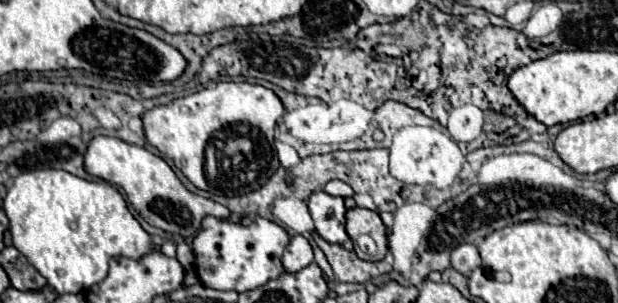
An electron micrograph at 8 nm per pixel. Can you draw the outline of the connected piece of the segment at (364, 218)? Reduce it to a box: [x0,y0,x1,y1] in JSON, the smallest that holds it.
[347,208,387,262]

